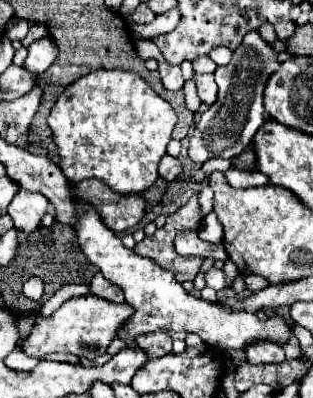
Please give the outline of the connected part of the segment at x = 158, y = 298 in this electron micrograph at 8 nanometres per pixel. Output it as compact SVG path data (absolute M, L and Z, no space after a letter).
M75 200L75 208L81 216L77 222L77 238L83 254L89 258L93 266L101 270L101 274L115 286L119 286L125 294L125 302L135 308L135 314L131 320L121 328L119 338L127 340L129 346L135 346L135 336L145 332L193 332L197 334L205 344L217 346L217 348L233 348L233 350L245 350L253 342L273 342L273 344L285 344L289 342L293 334L293 324L287 324L281 316L273 314L267 320L259 320L257 314L245 312L245 310L233 310L223 302L207 302L203 298L195 298L185 292L185 288L175 280L175 276L169 270L163 270L157 262L143 258L135 254L133 250L125 248L121 244L121 238L111 232L99 214L89 206L83 208L81 202Z

